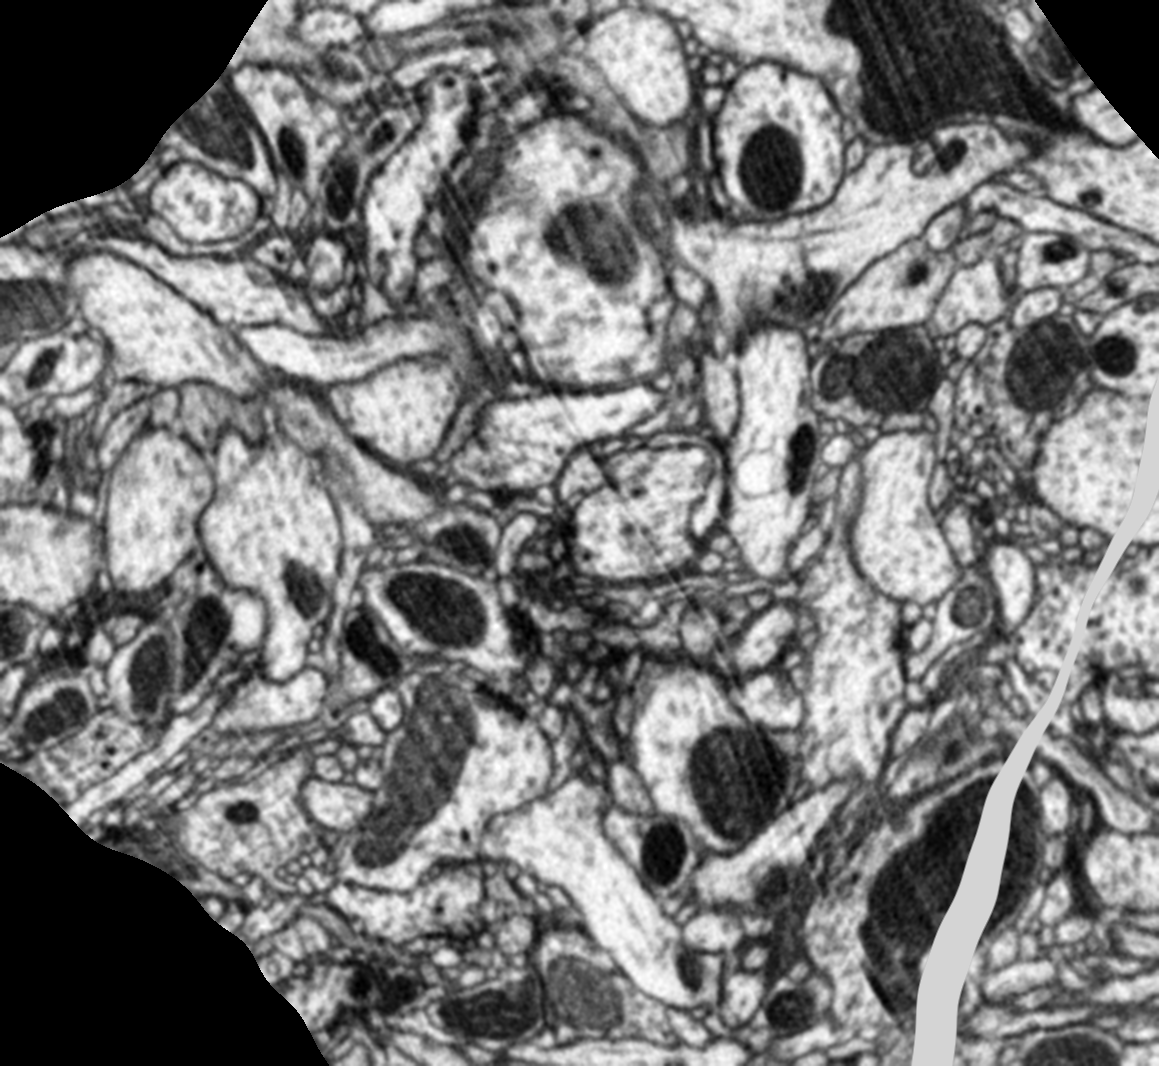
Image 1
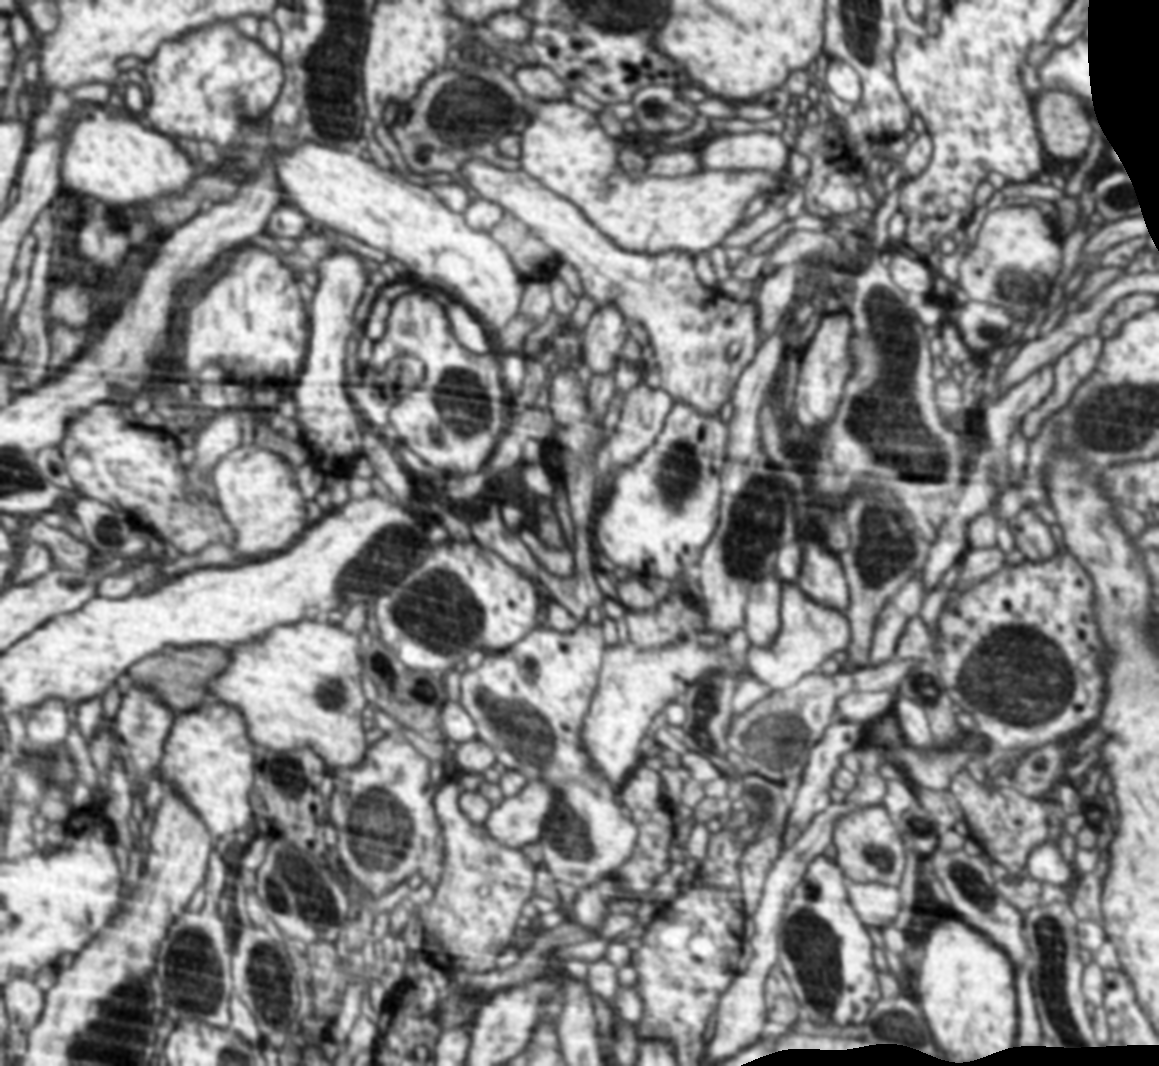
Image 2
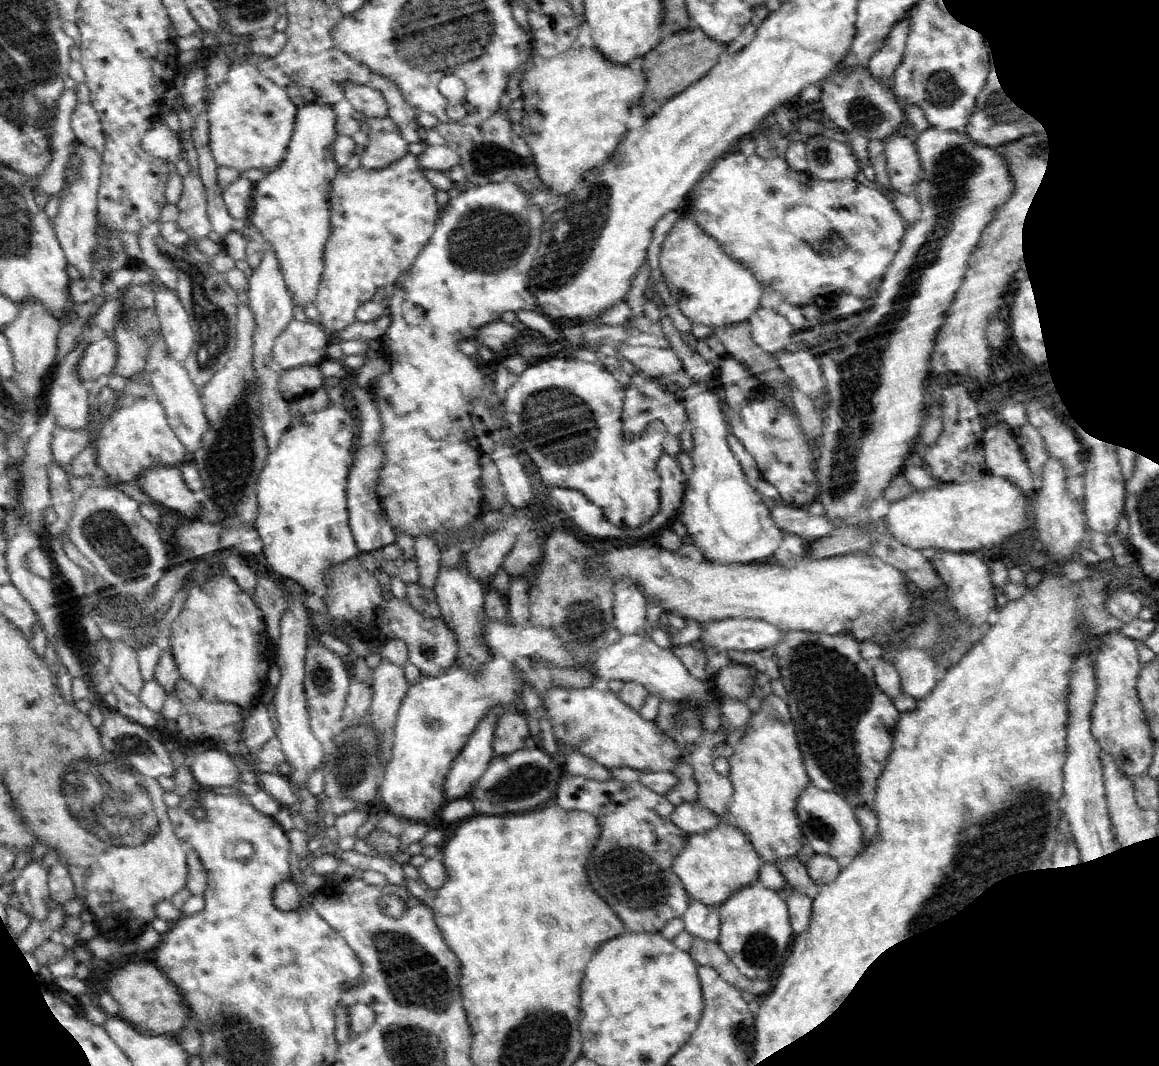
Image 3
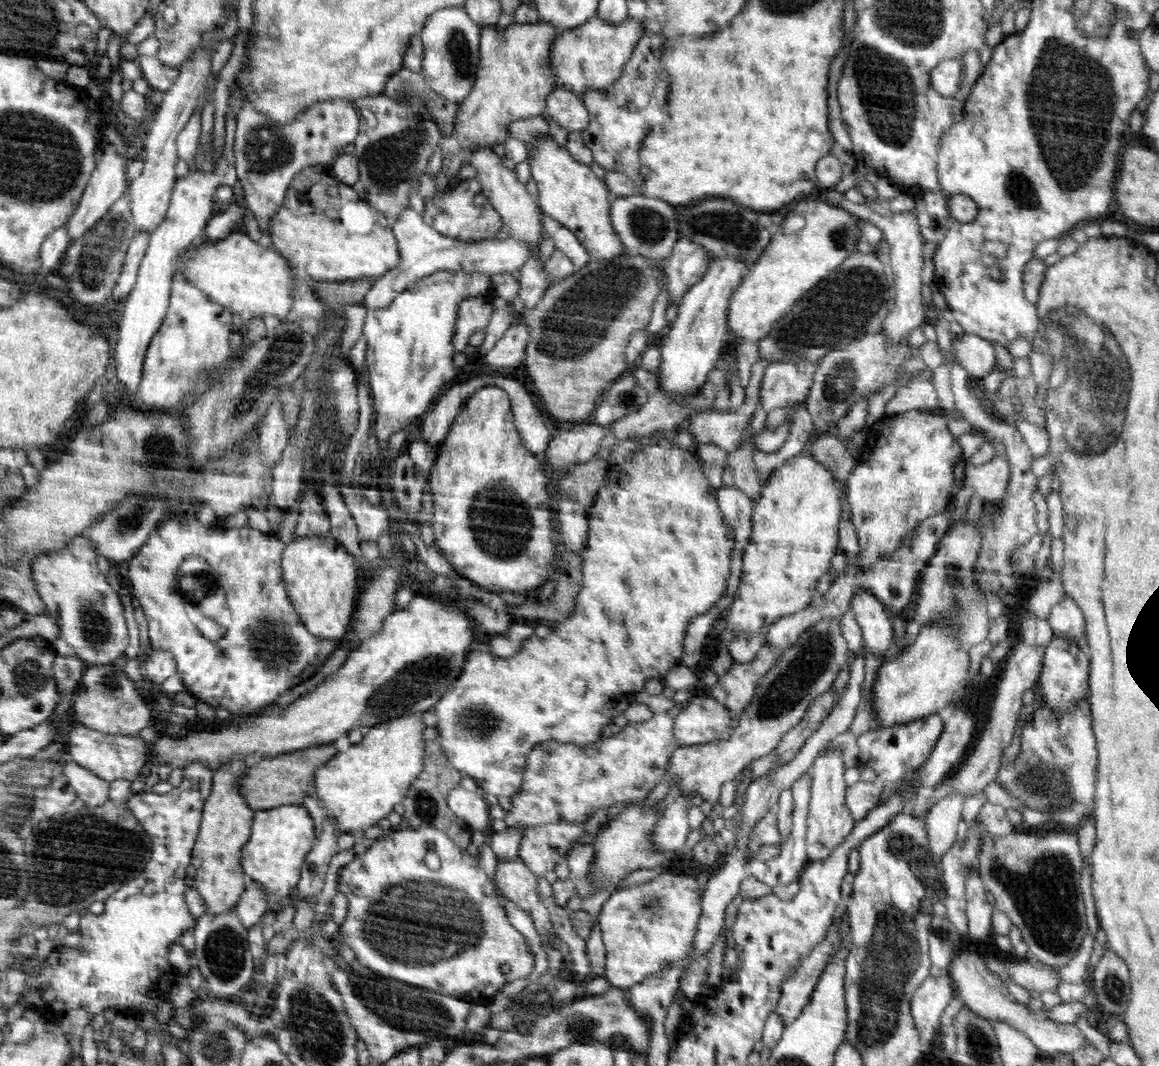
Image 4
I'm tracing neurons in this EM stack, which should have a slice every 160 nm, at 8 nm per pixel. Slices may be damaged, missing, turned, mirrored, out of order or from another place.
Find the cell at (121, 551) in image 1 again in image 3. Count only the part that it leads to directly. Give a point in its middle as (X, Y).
(624, 13)

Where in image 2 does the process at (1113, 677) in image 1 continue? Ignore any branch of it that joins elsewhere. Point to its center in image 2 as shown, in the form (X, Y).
(916, 160)

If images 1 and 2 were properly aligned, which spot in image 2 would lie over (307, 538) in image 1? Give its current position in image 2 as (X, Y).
(293, 664)

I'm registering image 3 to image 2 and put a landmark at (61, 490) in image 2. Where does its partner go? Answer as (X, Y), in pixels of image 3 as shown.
(886, 189)

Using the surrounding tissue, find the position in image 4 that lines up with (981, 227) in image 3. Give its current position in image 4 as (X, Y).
(57, 530)

